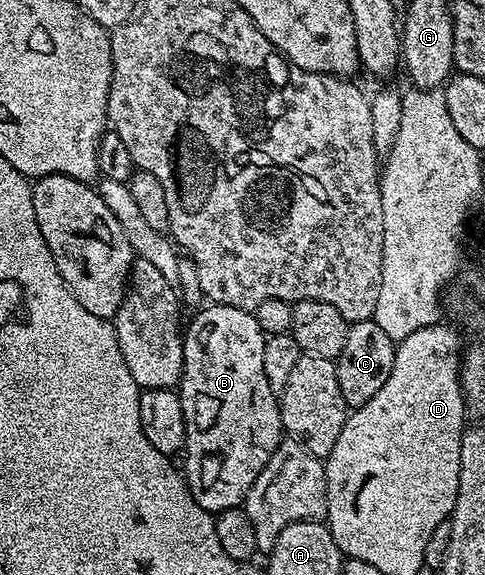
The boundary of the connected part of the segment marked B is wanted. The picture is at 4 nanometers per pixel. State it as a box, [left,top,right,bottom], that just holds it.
[180,303,282,515]

